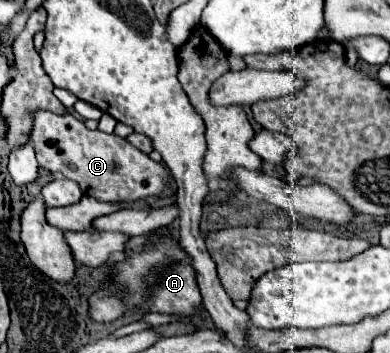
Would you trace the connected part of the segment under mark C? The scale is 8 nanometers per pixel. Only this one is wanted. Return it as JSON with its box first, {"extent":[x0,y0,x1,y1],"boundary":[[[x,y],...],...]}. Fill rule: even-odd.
{"extent":[31,112,171,204],"boundary":[[[37,112],[31,136],[41,168],[49,170],[55,178],[75,180],[83,194],[97,200],[125,204],[159,196],[169,186],[171,174],[165,164],[151,160],[117,134],[89,130],[85,122],[73,114],[57,116],[53,112]]]}

